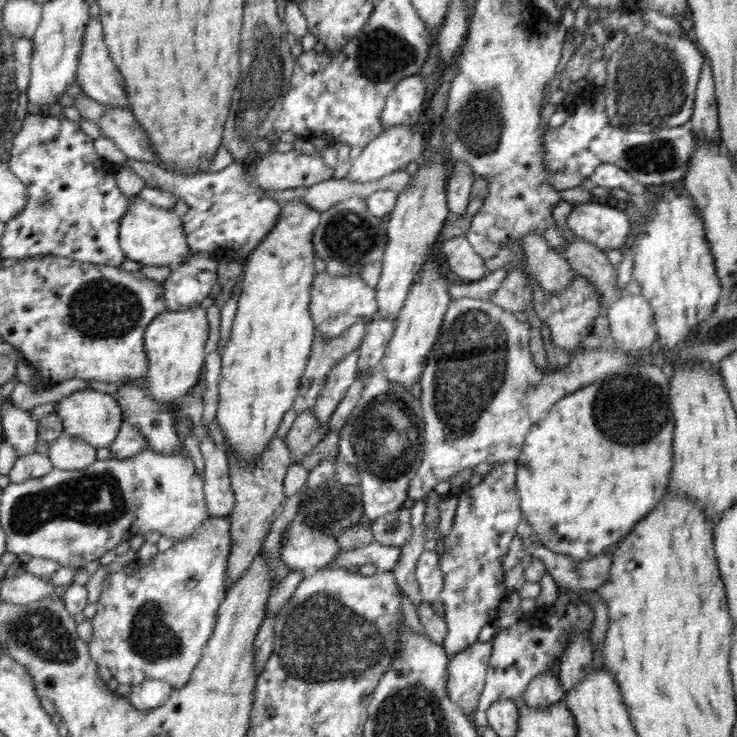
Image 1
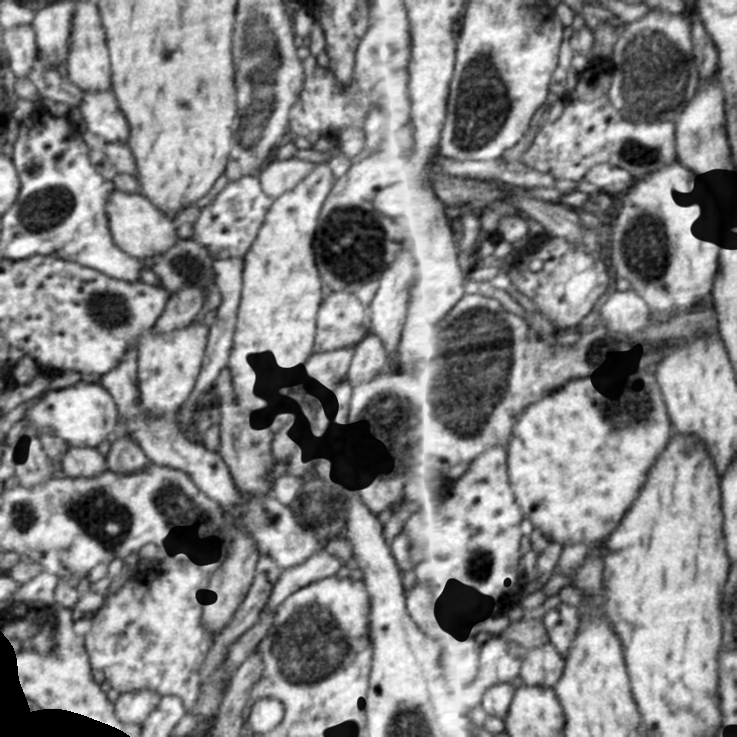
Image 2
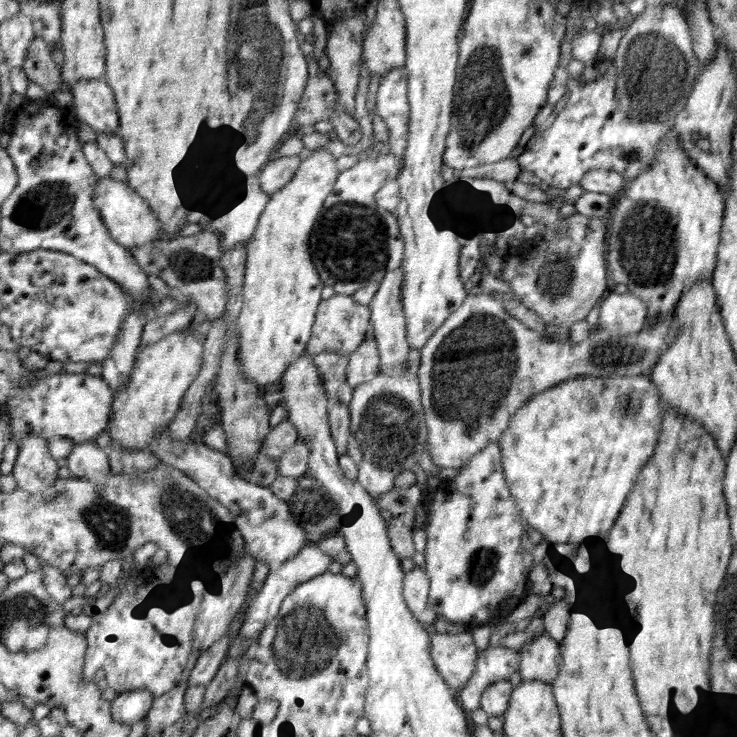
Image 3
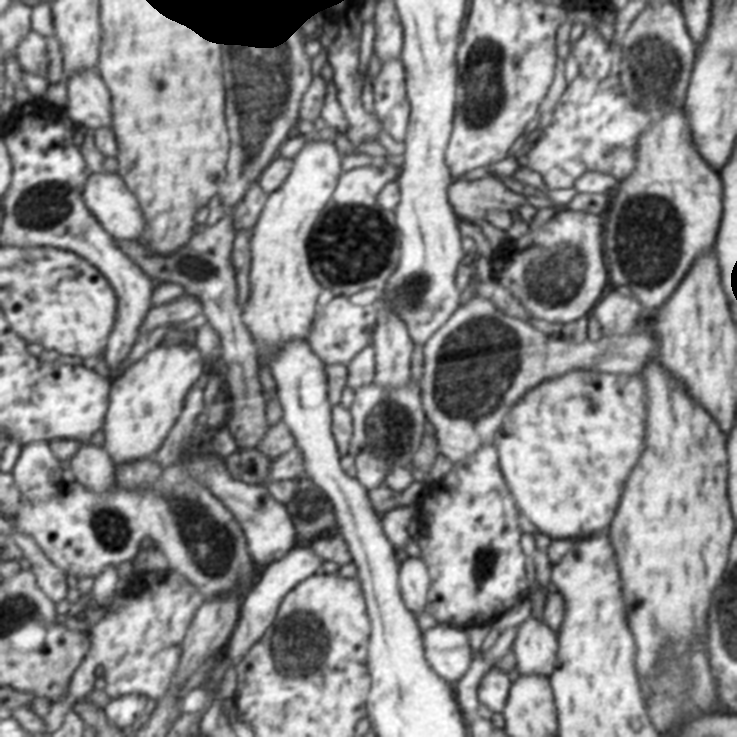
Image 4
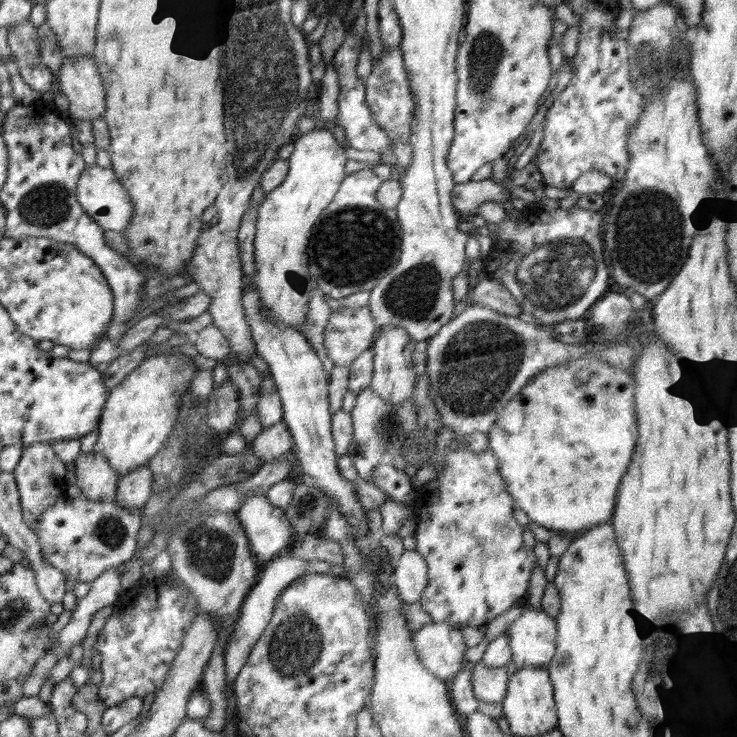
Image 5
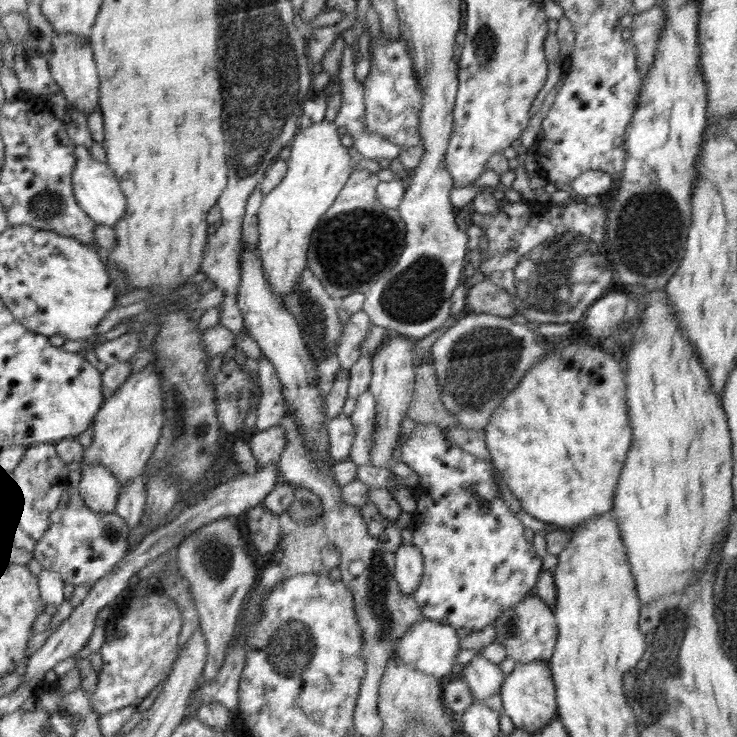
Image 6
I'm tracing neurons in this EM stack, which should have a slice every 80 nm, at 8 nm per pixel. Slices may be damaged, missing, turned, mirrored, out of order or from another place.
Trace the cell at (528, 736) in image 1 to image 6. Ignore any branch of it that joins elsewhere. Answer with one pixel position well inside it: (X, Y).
(528, 696)

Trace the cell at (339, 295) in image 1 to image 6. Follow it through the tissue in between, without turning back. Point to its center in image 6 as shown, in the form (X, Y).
(354, 333)

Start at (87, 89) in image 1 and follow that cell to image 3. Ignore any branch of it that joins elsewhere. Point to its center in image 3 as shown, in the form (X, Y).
(83, 43)

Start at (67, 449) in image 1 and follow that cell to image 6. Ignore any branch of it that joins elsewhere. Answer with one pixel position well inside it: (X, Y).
(99, 490)

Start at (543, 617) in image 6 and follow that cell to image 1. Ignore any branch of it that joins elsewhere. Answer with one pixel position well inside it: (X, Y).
(545, 690)

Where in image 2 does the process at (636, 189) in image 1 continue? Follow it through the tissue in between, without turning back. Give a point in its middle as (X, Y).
(614, 179)

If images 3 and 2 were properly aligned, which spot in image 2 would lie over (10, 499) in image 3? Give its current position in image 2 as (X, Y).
(10, 503)

